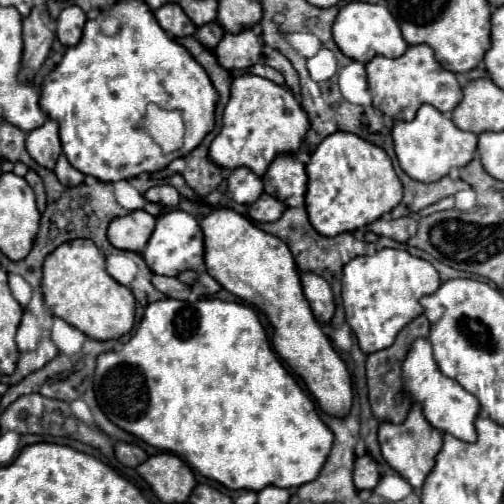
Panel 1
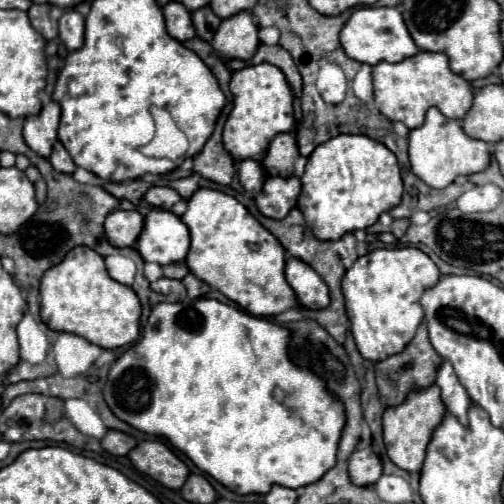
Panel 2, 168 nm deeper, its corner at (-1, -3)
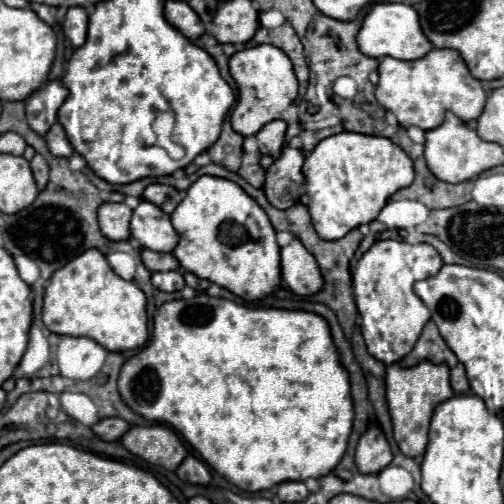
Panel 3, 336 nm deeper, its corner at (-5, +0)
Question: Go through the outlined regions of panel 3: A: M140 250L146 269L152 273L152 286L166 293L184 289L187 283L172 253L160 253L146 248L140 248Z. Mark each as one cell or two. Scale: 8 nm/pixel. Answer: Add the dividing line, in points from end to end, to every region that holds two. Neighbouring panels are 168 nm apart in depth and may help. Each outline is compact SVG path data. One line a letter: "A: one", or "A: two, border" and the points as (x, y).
A: two, border (180, 270), (168, 269), (152, 273)

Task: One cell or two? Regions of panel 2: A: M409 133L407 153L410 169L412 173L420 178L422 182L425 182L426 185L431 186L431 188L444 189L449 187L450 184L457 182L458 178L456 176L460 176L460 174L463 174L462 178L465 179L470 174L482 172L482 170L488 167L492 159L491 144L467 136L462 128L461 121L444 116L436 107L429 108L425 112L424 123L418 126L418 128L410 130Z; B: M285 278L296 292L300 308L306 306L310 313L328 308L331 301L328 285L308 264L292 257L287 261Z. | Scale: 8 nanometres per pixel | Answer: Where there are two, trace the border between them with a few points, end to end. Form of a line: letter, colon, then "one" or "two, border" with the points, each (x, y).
A: one
B: one

